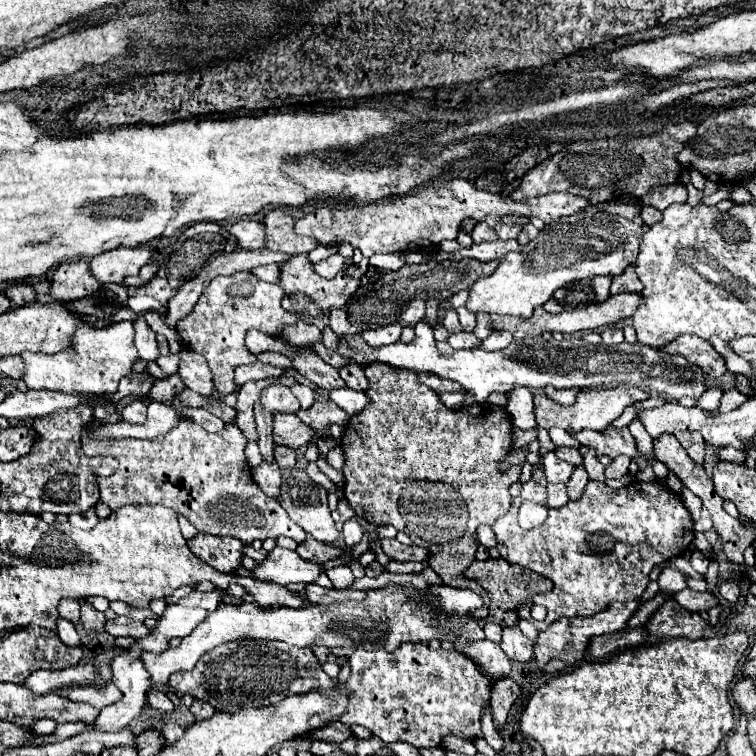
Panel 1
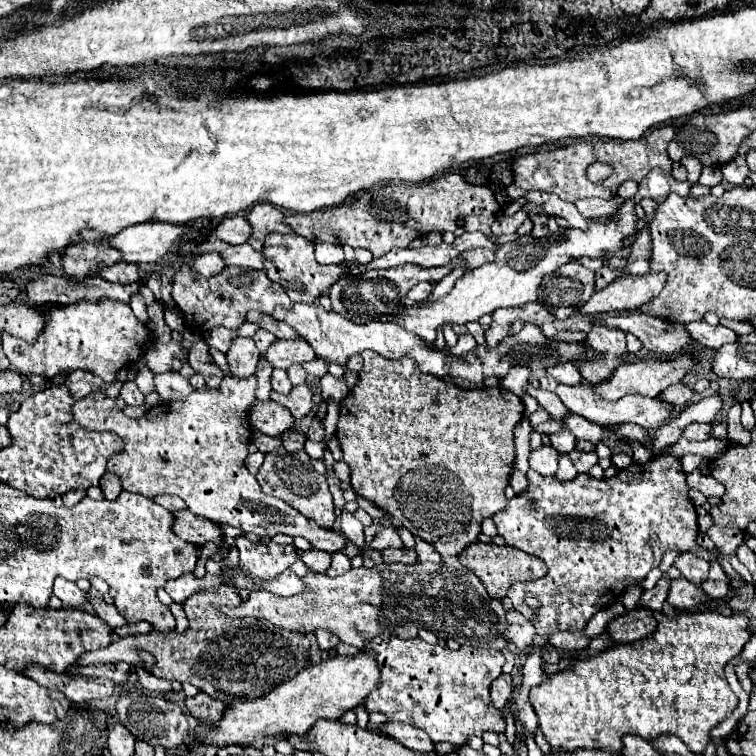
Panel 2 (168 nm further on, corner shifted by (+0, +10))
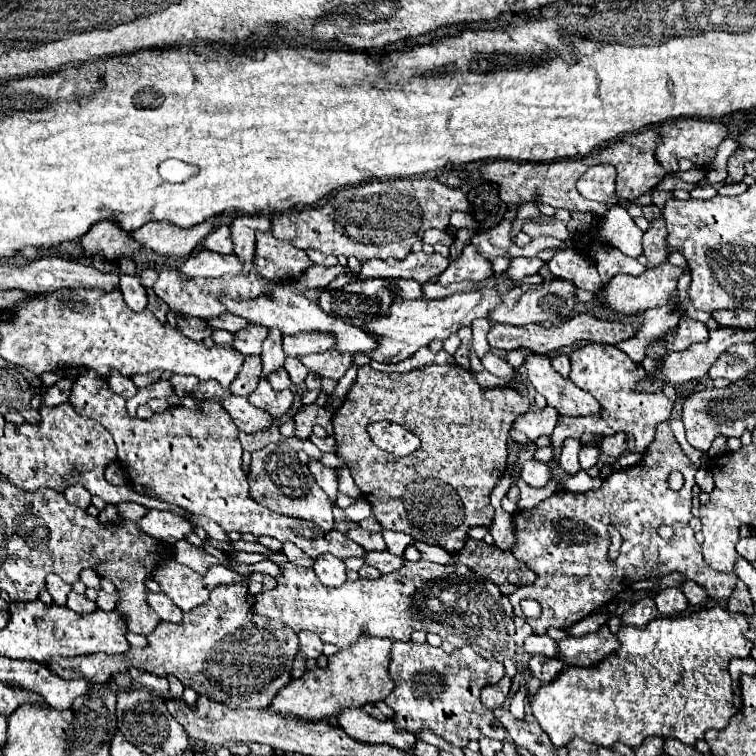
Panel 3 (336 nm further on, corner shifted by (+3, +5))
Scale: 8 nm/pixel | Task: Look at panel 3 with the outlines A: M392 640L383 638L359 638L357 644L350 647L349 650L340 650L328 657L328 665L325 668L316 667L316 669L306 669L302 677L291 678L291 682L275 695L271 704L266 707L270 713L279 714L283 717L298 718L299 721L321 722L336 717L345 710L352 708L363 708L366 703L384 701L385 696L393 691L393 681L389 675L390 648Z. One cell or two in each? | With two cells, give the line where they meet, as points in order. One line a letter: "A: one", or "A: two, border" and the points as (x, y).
A: one

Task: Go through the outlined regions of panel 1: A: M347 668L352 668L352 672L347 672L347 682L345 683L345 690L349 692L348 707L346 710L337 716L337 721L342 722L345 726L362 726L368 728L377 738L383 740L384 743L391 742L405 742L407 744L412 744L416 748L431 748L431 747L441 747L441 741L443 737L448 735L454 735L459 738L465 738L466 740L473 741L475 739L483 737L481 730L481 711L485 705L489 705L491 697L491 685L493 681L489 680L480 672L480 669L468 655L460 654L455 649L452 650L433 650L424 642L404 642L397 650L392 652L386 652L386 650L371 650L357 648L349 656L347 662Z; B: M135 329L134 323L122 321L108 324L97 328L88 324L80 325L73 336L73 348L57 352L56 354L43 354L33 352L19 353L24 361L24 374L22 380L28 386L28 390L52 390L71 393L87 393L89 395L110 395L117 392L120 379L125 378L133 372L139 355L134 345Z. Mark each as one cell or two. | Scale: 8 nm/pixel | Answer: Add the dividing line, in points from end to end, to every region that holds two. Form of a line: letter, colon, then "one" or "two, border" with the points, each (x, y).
A: one
B: one

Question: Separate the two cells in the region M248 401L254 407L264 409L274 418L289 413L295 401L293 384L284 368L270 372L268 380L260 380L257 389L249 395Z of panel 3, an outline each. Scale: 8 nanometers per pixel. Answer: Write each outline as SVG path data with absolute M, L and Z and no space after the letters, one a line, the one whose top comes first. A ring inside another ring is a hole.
M284 368L277 369L275 372L270 372L268 383L270 383L271 388L275 391L293 389L293 384Z
M260 380L257 389L253 391L252 395L249 395L248 401L254 407L264 409L274 418L280 418L289 413L291 405L295 401L295 391L293 389L275 391L268 380Z

